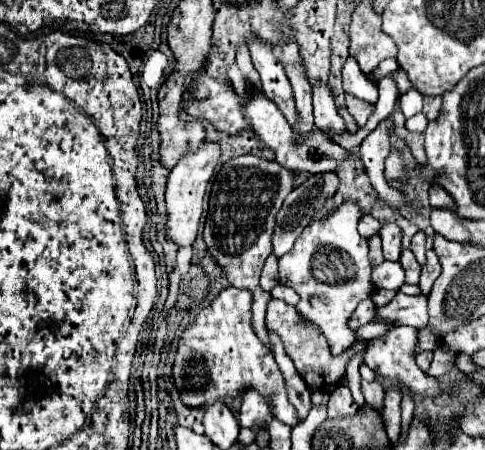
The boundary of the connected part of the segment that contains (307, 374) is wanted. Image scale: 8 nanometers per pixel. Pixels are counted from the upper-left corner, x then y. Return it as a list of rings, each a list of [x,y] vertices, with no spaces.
[[[270,299],[268,301],[268,311],[266,311],[266,325],[268,329],[276,331],[282,337],[282,343],[286,347],[286,353],[290,355],[290,359],[294,361],[298,373],[302,375],[302,379],[306,381],[306,385],[310,389],[316,391],[326,391],[330,385],[336,385],[342,381],[344,373],[346,373],[346,363],[350,361],[350,357],[354,353],[364,353],[366,351],[366,341],[360,341],[356,345],[352,345],[348,351],[344,351],[342,355],[334,357],[326,345],[324,335],[320,333],[320,329],[312,327],[310,323],[306,323],[304,319],[300,319],[300,315],[296,313],[296,307],[286,305],[280,299]]]

